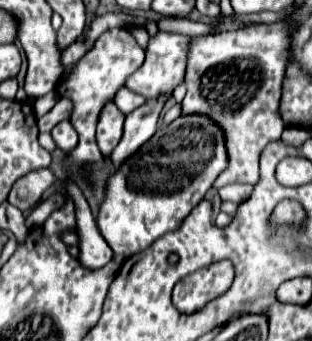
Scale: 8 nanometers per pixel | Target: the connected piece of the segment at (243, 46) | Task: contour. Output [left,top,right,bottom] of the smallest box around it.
[181,20,295,190]

